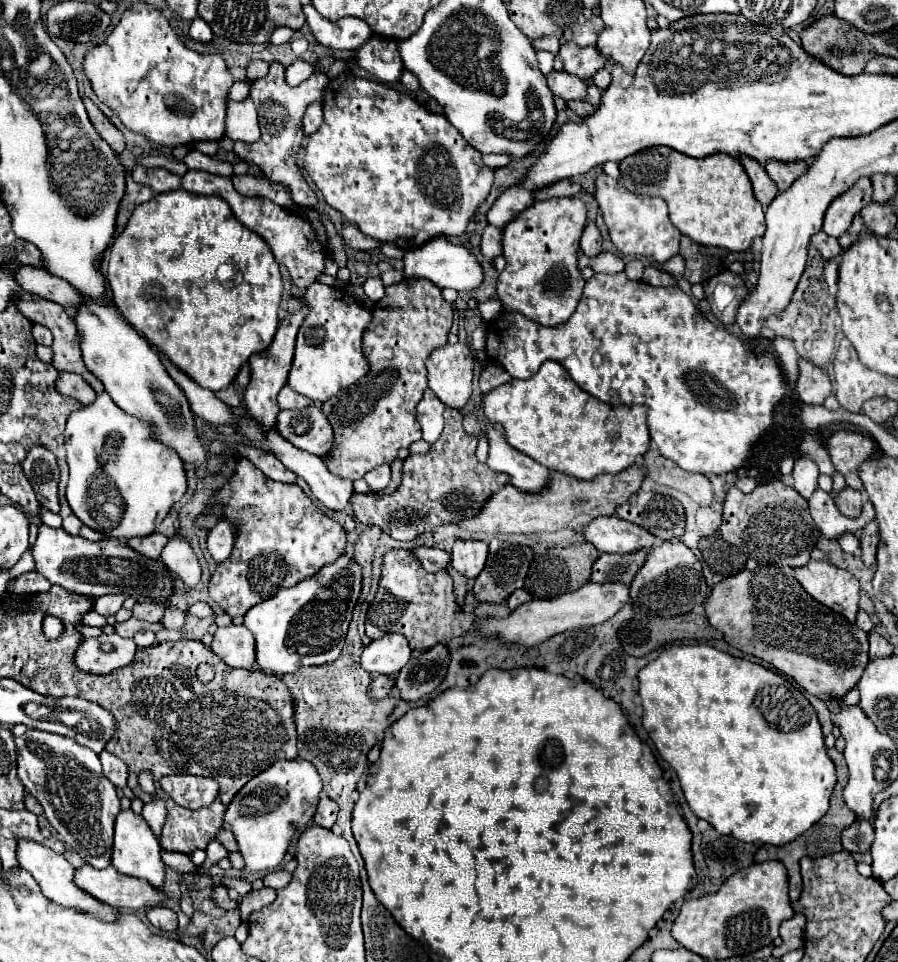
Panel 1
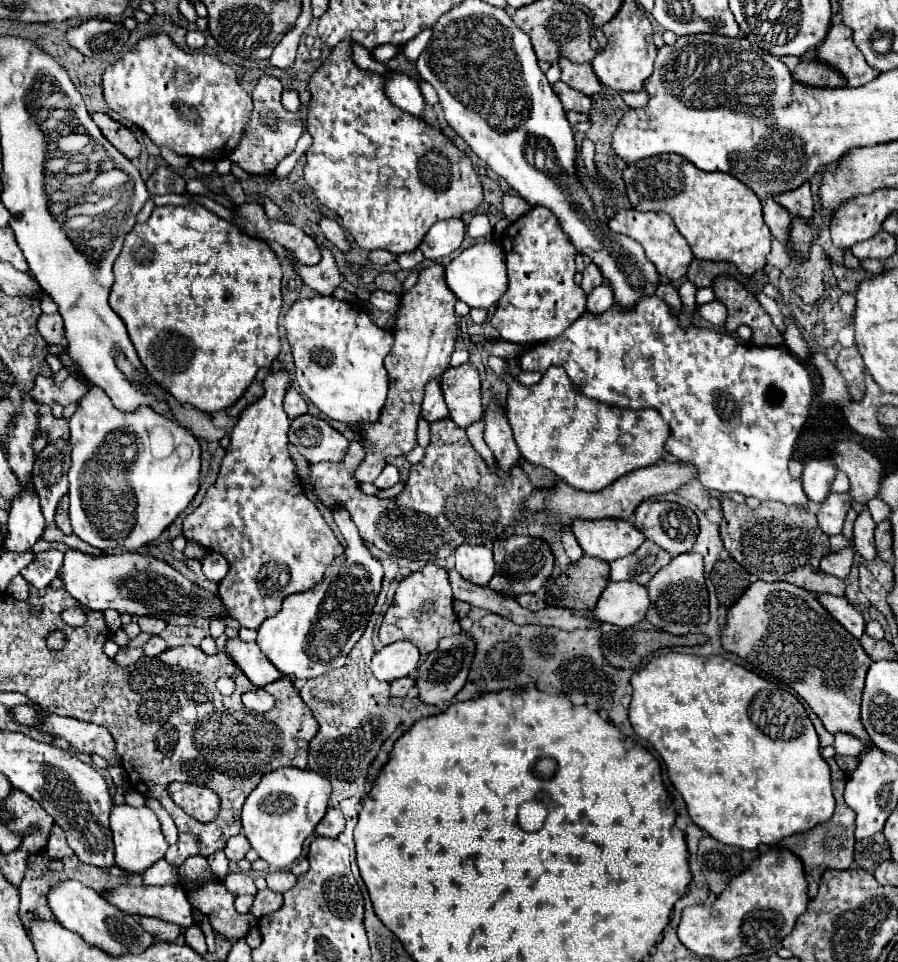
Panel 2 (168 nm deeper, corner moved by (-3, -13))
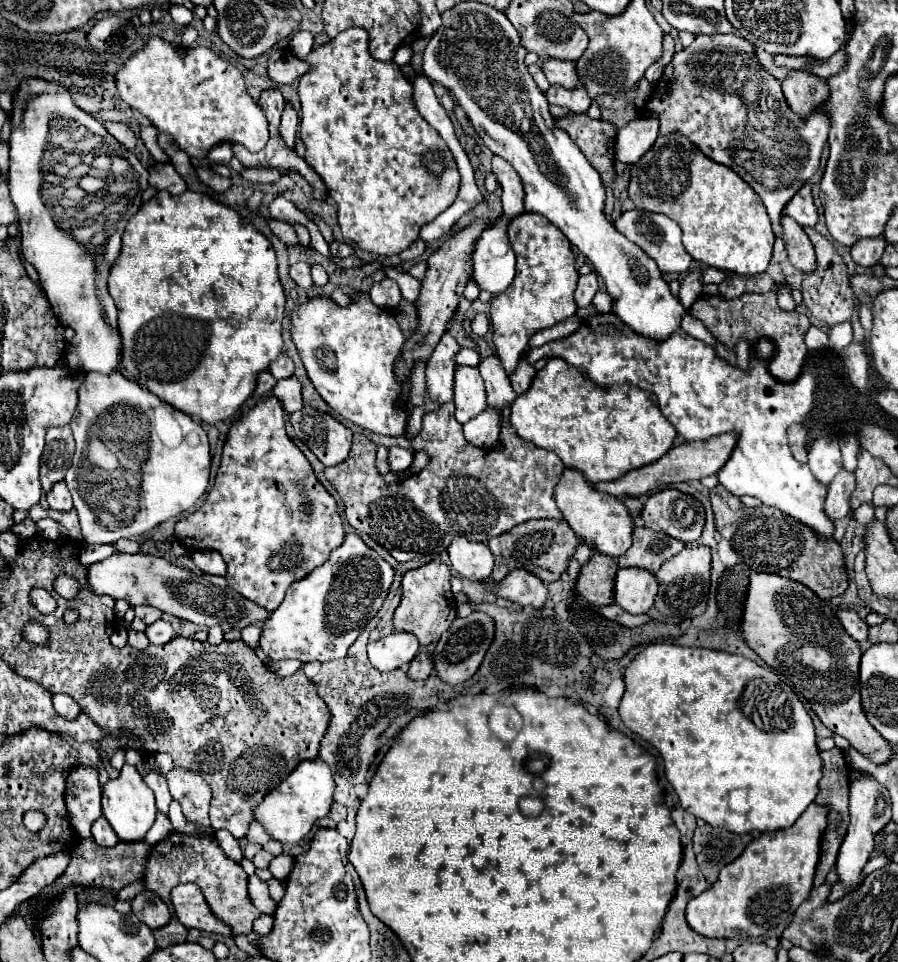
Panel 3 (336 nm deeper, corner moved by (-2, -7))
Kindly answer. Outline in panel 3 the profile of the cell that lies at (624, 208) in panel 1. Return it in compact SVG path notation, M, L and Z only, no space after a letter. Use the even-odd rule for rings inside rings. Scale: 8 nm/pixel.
M632 209L632 211L624 211L616 221L614 227L632 243L636 243L650 259L656 261L658 269L662 273L684 273L688 271L692 257L684 251L682 245L682 235L680 235L680 227L668 219L666 215L660 213L648 213L648 211L640 211L640 209Z

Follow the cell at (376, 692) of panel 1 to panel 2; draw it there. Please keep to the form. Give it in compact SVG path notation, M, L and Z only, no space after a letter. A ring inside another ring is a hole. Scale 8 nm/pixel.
M411 677L397 679L391 683L391 695L393 697L405 697L413 685L415 685L415 679L411 679Z

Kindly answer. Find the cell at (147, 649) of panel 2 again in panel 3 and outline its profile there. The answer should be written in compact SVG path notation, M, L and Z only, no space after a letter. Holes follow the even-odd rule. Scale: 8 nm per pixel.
M160 619L160 621L154 621L152 625L148 625L146 635L148 635L152 645L164 645L164 643L168 643L174 637L174 629L172 629L170 623Z

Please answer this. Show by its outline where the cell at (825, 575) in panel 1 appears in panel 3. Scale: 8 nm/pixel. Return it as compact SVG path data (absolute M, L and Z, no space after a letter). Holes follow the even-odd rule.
M840 611L840 613L838 613L838 619L842 621L846 633L848 633L854 641L858 641L858 643L868 641L868 625L866 625L866 621L862 621L862 619L858 617L856 611Z

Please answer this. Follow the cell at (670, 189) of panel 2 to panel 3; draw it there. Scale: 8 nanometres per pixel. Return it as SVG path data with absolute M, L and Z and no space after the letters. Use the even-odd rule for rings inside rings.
M682 133L658 137L652 149L632 165L628 193L638 209L664 213L680 225L684 249L694 261L740 275L766 271L774 233L764 203L730 167L706 157Z

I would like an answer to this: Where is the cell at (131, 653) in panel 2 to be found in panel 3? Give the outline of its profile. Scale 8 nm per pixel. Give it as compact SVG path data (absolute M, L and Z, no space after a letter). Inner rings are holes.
M130 631L130 637L128 637L128 645L136 647L136 649L146 649L146 647L150 645L150 641L148 641L146 633L142 633L142 631Z

